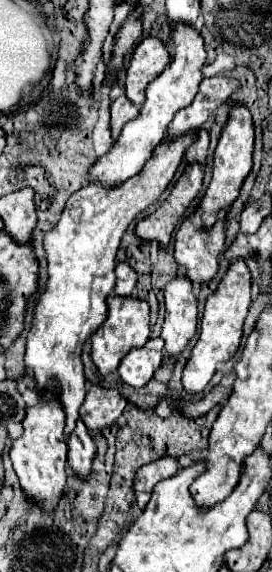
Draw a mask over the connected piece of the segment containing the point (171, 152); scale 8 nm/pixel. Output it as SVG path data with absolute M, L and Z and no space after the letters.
M223 75L205 77L199 83L199 91L193 103L177 111L175 119L169 123L169 129L165 135L167 139L175 139L175 141L159 143L153 157L143 165L143 169L119 187L103 189L99 187L97 181L93 181L87 187L81 187L79 191L75 191L67 199L59 223L43 237L49 277L45 283L45 293L37 297L37 305L33 309L31 331L27 333L25 363L27 367L33 369L37 387L43 389L49 379L57 379L61 383L63 393L59 399L67 413L65 437L69 437L69 433L73 431L75 421L79 417L79 407L85 397L85 375L83 375L83 363L81 363L83 345L97 331L97 327L101 327L101 323L107 319L105 301L115 287L113 271L115 271L115 255L117 255L119 241L125 229L129 227L129 223L135 217L139 217L149 205L153 205L171 183L175 169L183 159L185 149L189 147L189 143L193 143L195 129L203 127L209 121L213 109L225 103L237 87L239 87L237 79L229 79Z

